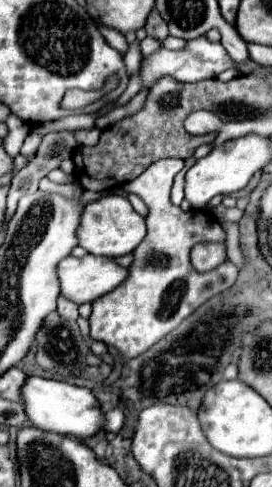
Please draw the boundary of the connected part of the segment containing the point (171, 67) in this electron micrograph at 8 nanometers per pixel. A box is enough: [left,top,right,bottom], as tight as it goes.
[143,35,235,89]

